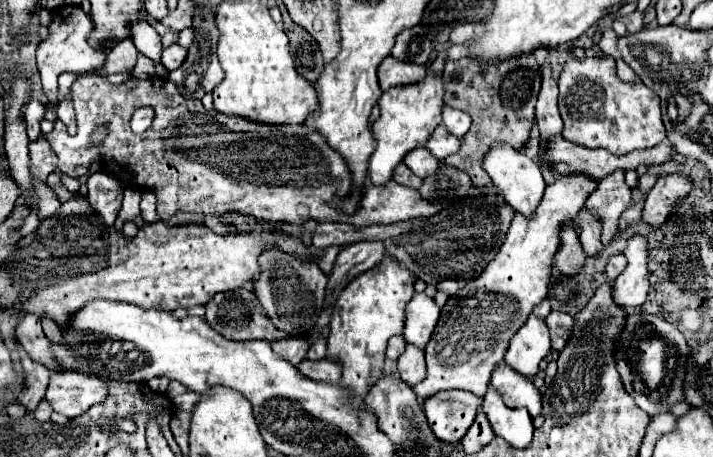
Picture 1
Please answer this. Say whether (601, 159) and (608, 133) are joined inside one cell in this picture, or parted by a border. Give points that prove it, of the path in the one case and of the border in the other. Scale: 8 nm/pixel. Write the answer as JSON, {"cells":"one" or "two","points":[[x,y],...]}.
{"cells":"two","points":[[566,139],[590,149],[606,149],[606,151],[614,155],[625,155],[632,153],[632,151],[645,149]]}

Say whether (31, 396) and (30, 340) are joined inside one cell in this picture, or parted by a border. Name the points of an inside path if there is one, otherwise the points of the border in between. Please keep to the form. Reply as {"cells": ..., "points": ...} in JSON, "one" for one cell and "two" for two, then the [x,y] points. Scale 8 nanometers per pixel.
{"cells":"two","points":[[17,342],[22,345],[32,361],[47,367],[51,372]]}

